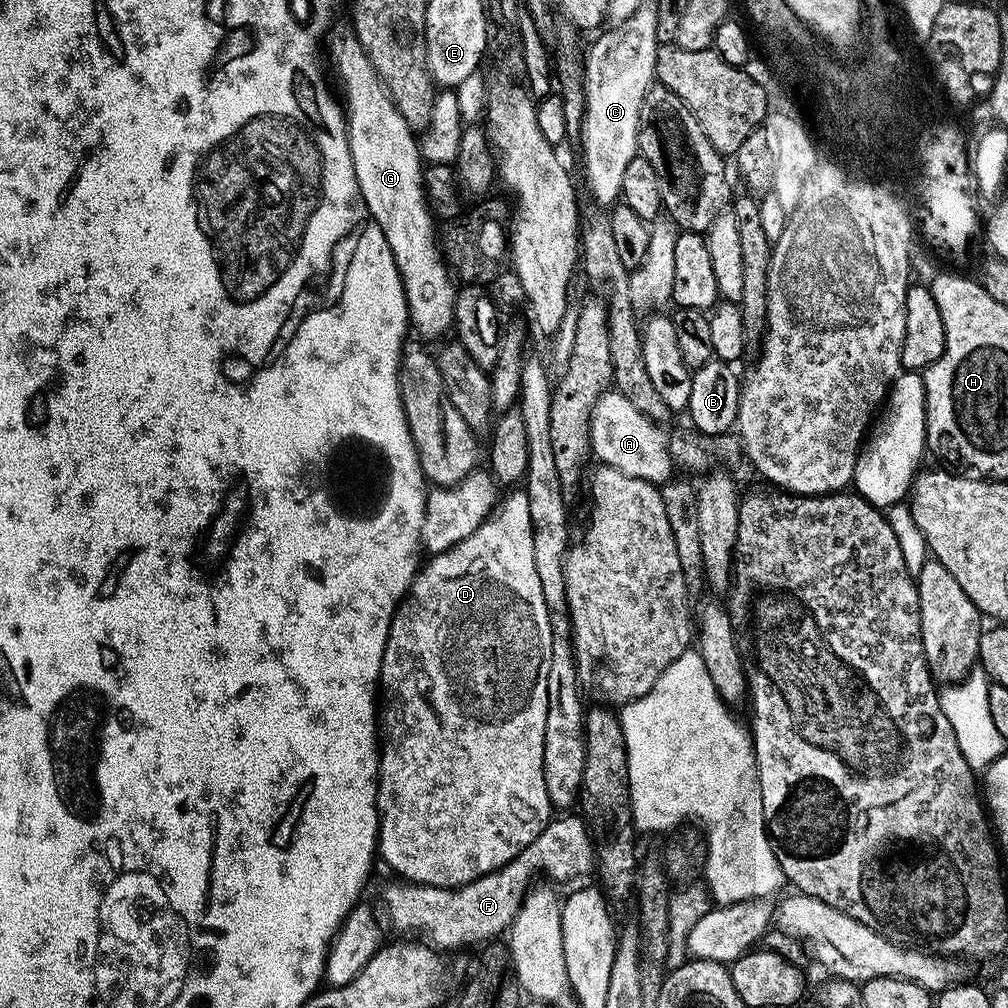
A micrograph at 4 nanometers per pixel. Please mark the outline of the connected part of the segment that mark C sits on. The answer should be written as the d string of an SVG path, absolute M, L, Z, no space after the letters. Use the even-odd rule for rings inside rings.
M645 6L637 10L630 18L619 21L609 36L604 36L597 42L600 52L592 52L583 57L585 114L581 126L581 136L578 141L580 156L584 159L584 180L588 183L588 192L596 200L612 206L621 195L622 176L632 159L638 156L639 142L639 108L644 95L656 80L656 49L655 38L656 9Z

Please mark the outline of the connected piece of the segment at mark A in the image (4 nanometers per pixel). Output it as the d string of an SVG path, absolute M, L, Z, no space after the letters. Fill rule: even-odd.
M608 389L599 396L598 402L589 409L589 449L607 467L614 468L627 477L655 479L654 452L660 451L666 440L666 430L655 424L646 415L636 410L632 402L615 389Z

